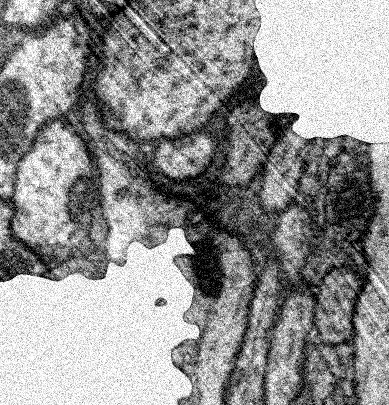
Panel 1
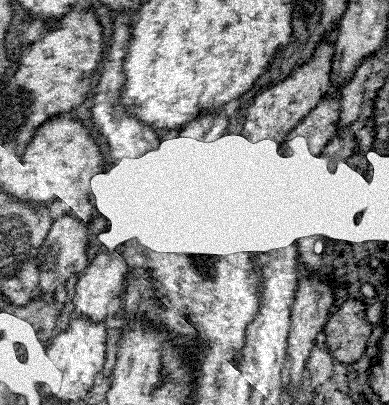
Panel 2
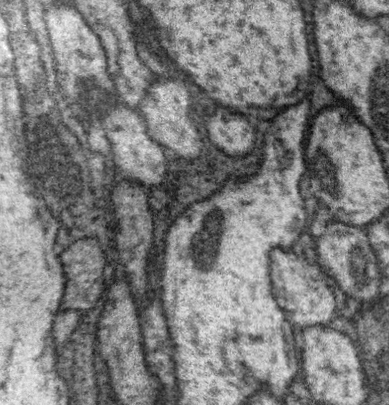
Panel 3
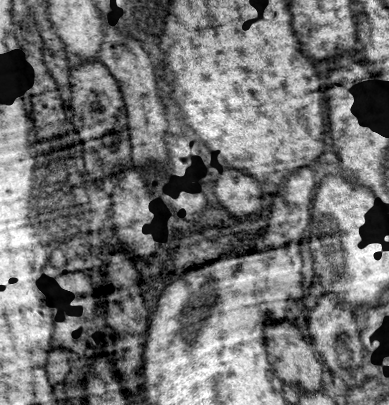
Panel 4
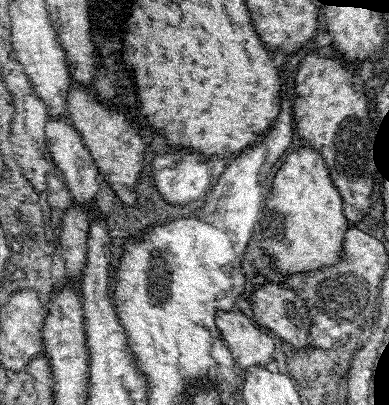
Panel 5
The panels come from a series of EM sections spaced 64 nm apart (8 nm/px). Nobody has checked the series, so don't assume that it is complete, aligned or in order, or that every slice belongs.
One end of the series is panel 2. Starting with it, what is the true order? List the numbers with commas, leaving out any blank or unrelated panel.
2, 5, 1, 3, 4

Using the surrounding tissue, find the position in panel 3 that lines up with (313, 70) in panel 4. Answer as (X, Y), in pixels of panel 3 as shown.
(300, 13)

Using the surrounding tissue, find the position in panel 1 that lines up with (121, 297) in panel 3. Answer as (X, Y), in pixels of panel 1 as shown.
(288, 333)

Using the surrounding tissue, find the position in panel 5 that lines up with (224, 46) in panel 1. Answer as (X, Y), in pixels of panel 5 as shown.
(169, 84)

